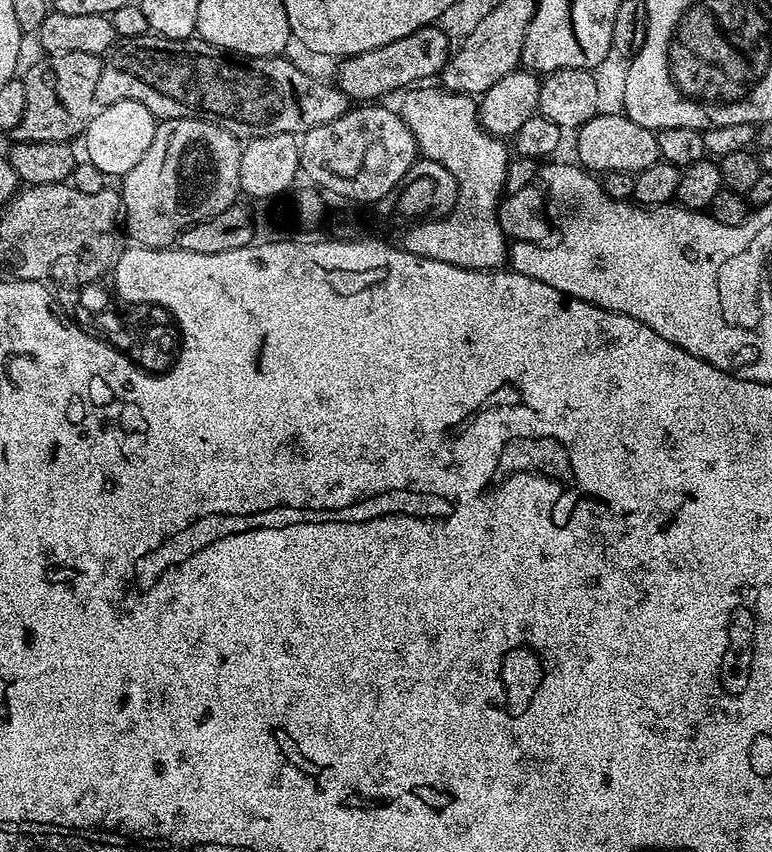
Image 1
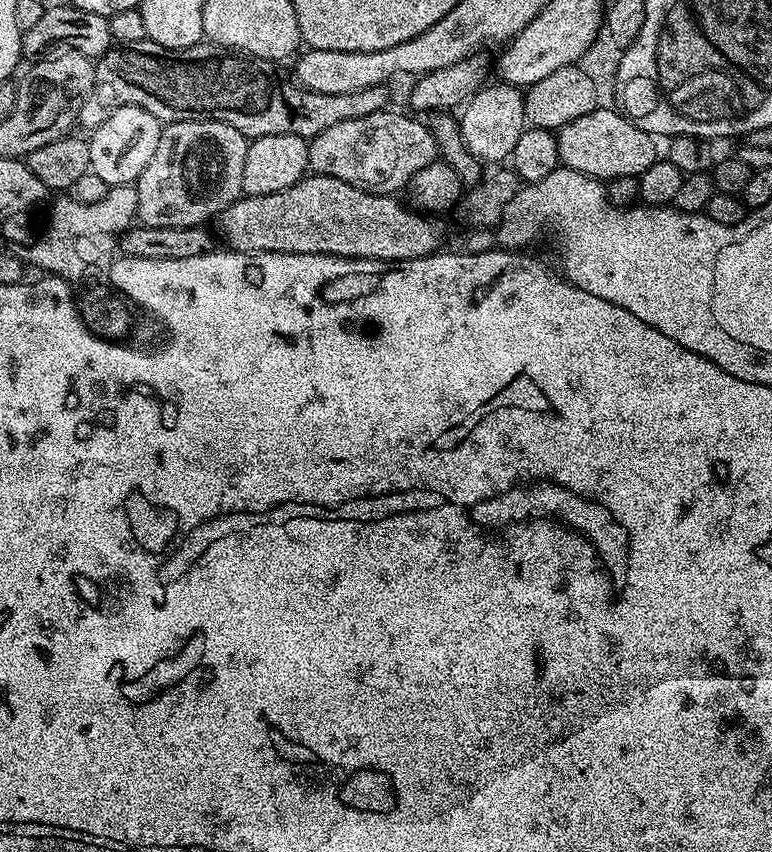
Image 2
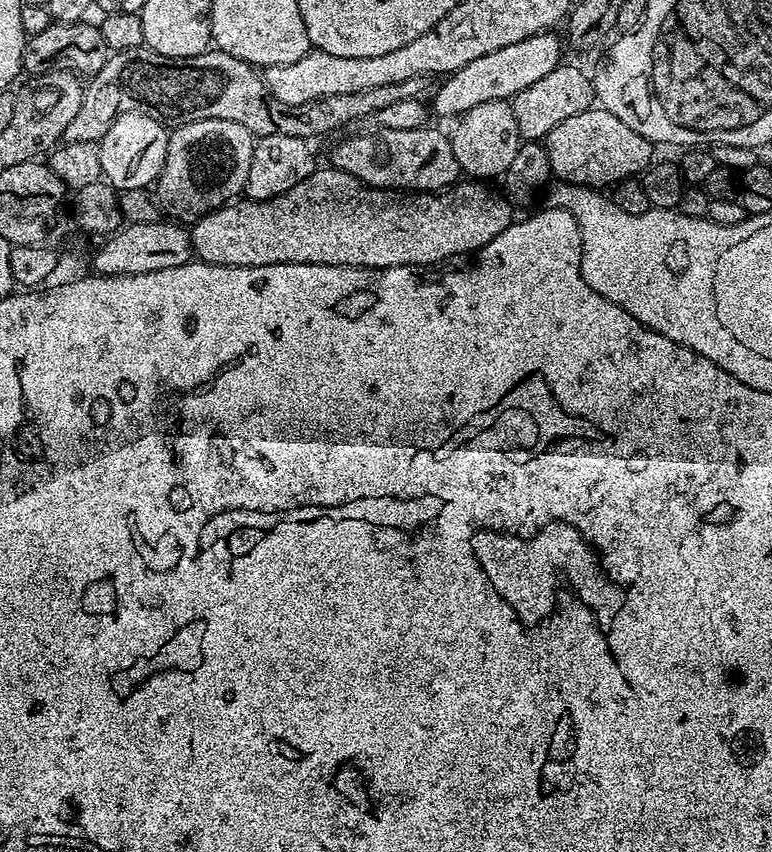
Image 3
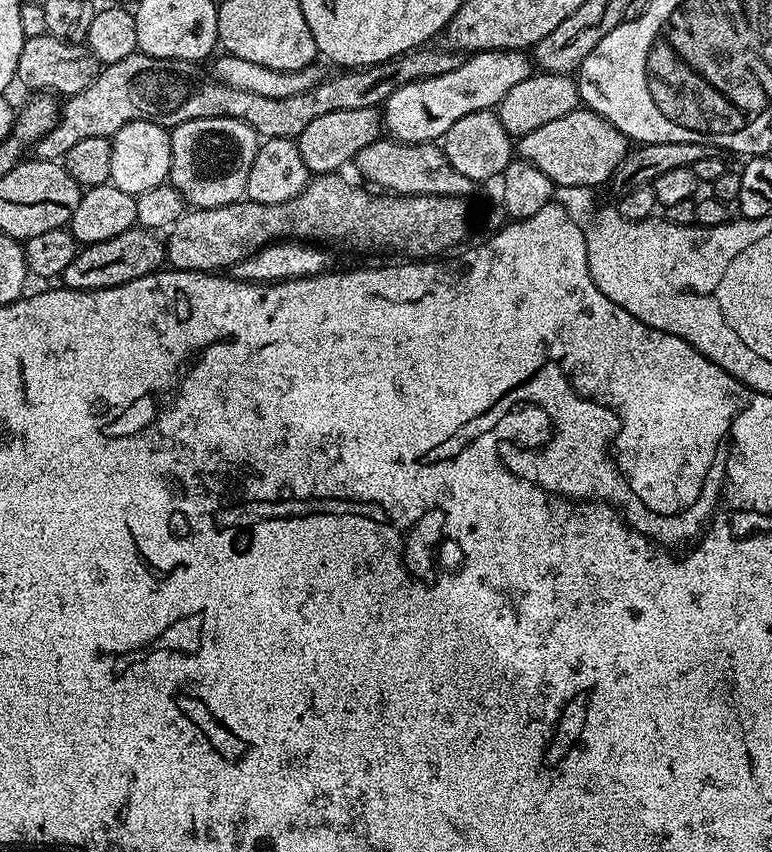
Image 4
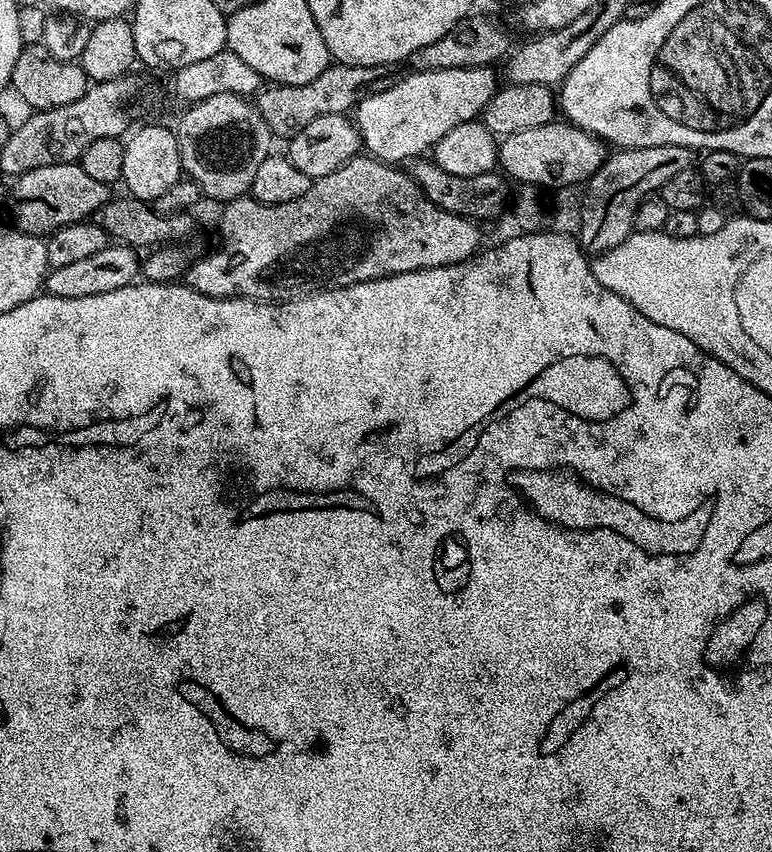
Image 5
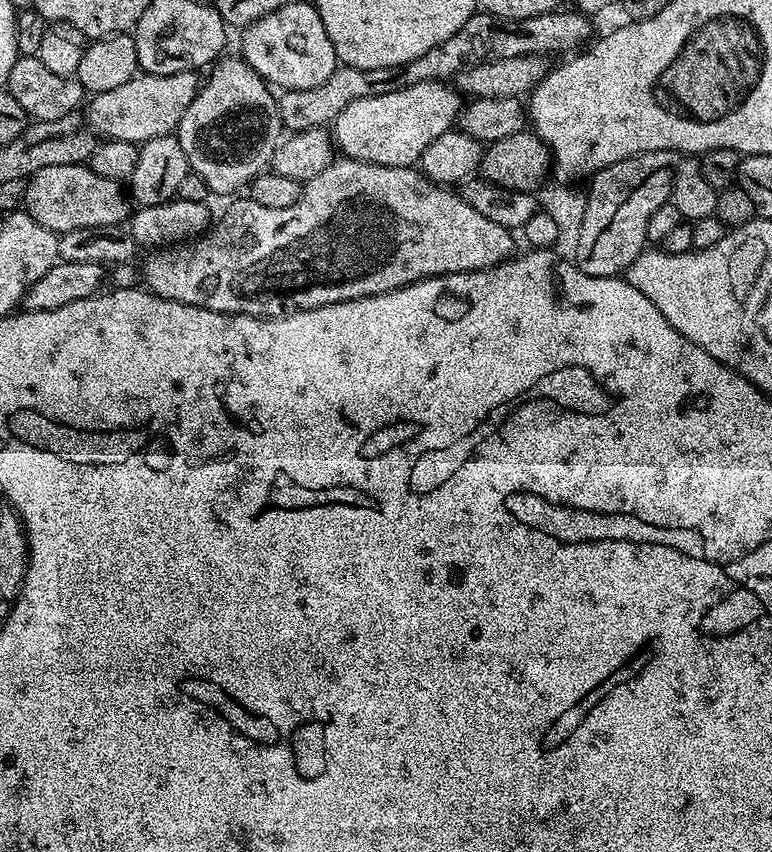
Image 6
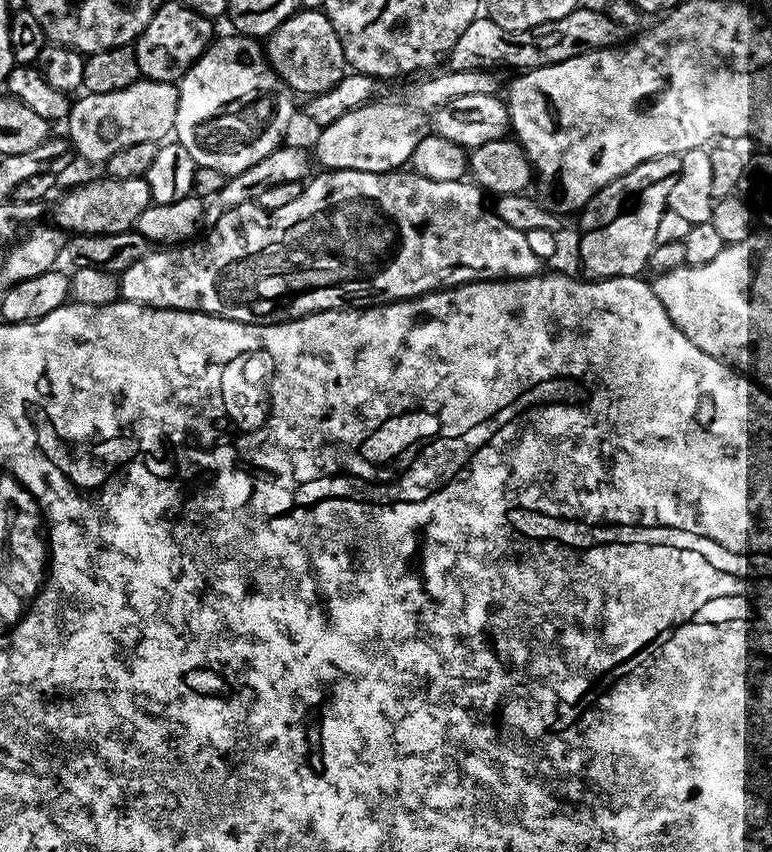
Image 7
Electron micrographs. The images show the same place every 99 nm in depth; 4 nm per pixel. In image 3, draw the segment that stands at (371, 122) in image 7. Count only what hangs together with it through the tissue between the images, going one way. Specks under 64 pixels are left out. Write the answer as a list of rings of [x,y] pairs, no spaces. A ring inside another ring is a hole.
[[[551,31],[539,32],[537,36],[530,38],[522,38],[522,42],[514,42],[514,46],[502,46],[502,50],[494,50],[494,54],[486,54],[482,58],[474,58],[474,62],[470,62],[466,66],[462,66],[456,72],[451,73],[447,77],[448,80],[440,89],[437,87],[436,92],[436,108],[434,104],[434,112],[440,116],[459,117],[465,112],[469,112],[474,106],[478,106],[482,102],[490,102],[491,100],[511,101],[513,96],[517,96],[522,90],[526,90],[526,86],[531,86],[533,82],[538,82],[538,78],[542,78],[545,74],[550,74],[550,70],[554,70],[562,62],[560,56],[560,40]]]

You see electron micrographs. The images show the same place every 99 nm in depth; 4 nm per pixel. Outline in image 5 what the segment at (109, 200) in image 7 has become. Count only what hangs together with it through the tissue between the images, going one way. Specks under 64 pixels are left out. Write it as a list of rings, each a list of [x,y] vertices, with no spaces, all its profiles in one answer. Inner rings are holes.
[[[79,163],[55,164],[54,166],[38,166],[29,172],[23,172],[11,181],[12,189],[8,192],[8,212],[11,223],[22,232],[29,232],[32,236],[47,237],[48,233],[56,232],[62,226],[83,224],[89,218],[97,215],[98,209],[109,199],[109,185],[90,178],[86,170],[82,170]]]

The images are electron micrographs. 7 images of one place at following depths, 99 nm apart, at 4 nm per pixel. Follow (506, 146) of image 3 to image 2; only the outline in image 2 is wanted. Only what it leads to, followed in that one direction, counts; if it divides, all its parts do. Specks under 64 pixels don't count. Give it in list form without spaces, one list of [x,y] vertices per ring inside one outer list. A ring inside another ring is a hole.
[[[489,83],[478,89],[468,99],[468,103],[463,105],[459,113],[461,116],[458,116],[460,137],[464,139],[464,145],[468,147],[469,154],[485,165],[492,164],[488,166],[499,165],[511,157],[514,146],[518,138],[522,138],[526,127],[524,92],[512,84],[495,83],[492,85]]]

